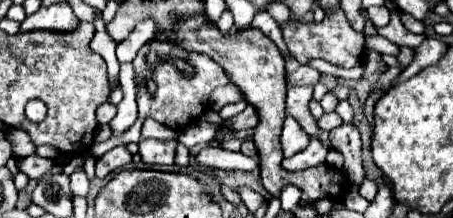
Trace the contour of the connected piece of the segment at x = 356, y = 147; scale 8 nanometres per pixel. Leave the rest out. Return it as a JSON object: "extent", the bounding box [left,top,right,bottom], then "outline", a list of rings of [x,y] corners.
{"extent":[330,124,364,192],"outline":[[[342,124],[334,130],[330,130],[330,146],[344,156],[344,172],[348,174],[352,182],[352,192],[358,190],[358,186],[364,180],[364,168],[362,168],[362,142],[360,132],[354,124]]]}

